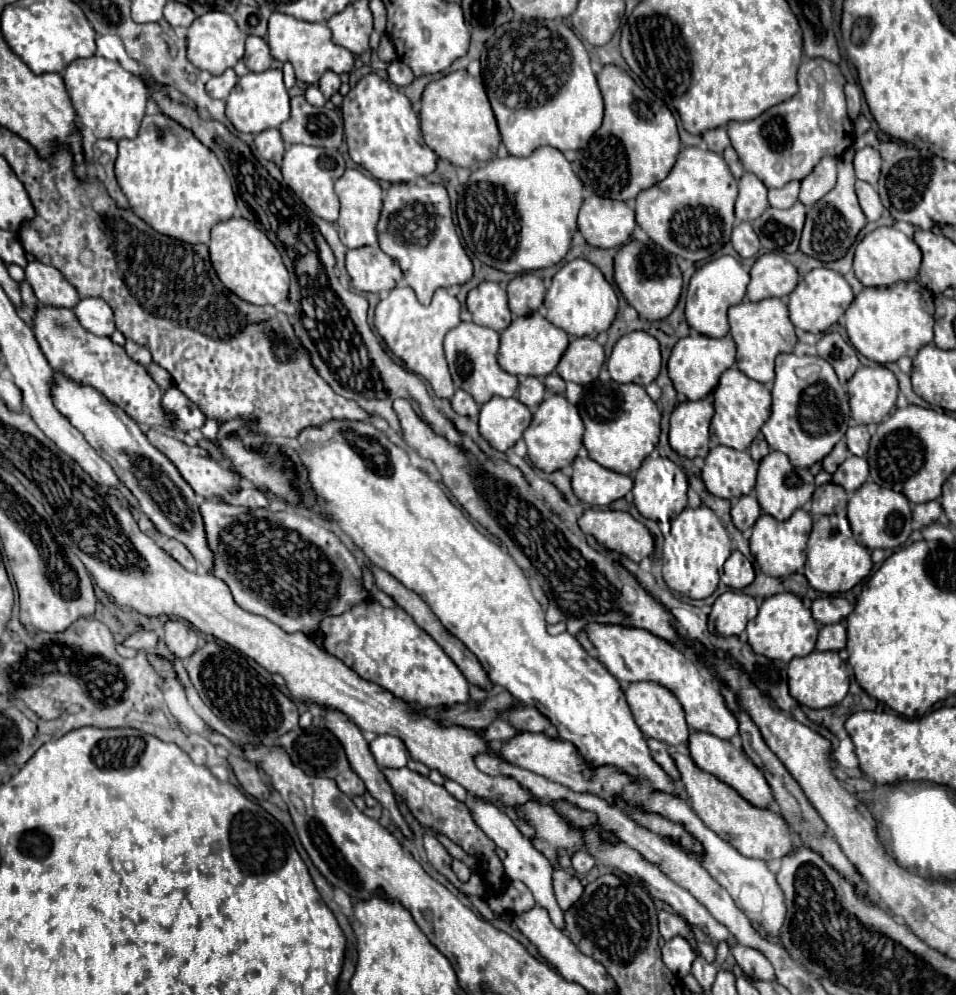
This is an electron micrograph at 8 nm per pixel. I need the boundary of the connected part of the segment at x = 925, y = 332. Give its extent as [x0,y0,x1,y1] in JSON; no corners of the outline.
[845,281,933,365]

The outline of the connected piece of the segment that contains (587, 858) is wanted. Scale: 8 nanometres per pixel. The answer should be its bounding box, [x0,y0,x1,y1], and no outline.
[571,851,595,875]

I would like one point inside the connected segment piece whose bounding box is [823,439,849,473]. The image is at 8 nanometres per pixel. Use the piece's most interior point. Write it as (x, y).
(839, 454)

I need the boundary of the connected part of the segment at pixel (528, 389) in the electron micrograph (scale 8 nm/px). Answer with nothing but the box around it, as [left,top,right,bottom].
[519,377,547,409]

